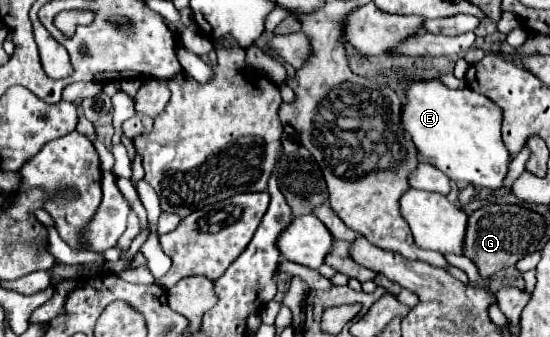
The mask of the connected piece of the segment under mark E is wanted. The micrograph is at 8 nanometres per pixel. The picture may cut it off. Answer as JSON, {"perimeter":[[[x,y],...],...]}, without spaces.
{"perimeter":[[[424,81],[412,83],[406,91],[406,103],[402,107],[402,125],[404,131],[412,137],[418,151],[434,159],[434,165],[442,169],[452,181],[468,181],[478,187],[500,189],[504,187],[504,179],[508,175],[510,153],[502,141],[502,109],[492,103],[488,97],[466,89],[450,89],[442,81]]]}

